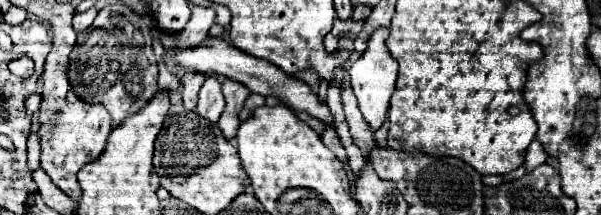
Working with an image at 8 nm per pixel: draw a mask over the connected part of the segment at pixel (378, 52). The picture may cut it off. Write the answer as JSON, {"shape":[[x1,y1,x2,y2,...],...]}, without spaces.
{"shape":[[388,29,376,31,376,35,372,35,372,41,368,41,368,51,362,53,362,57,356,63,352,63,352,67,348,69,350,87,352,87,352,91,358,99,358,107,362,111,362,117,370,125,372,131,378,131,388,117,390,97,392,97,392,91,394,91,396,75,398,75,396,61,392,59,392,55,388,55,388,49,384,47,386,37,388,37]]}

